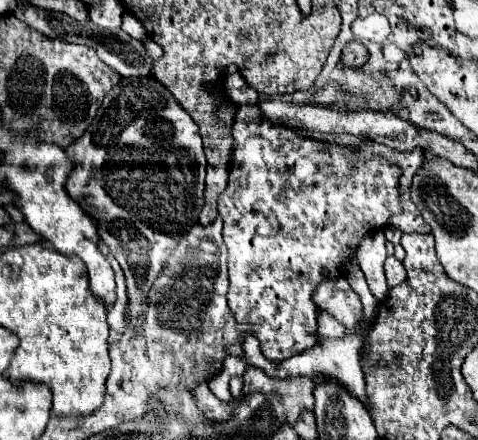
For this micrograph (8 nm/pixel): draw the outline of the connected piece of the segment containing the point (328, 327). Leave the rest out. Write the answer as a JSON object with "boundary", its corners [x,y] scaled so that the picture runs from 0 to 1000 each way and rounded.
{"boundary":[[[682,707],[665,711],[665,761],[674,766],[720,766],[720,743]]]}

